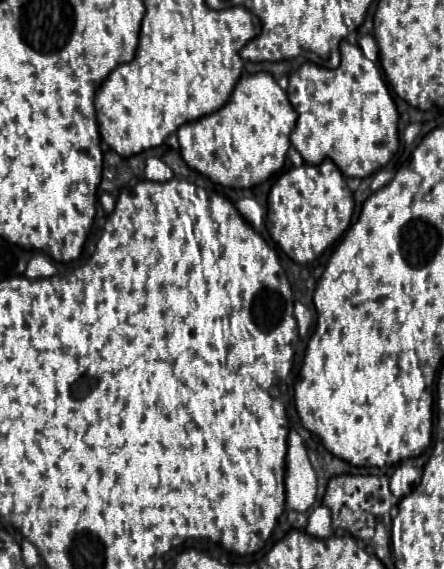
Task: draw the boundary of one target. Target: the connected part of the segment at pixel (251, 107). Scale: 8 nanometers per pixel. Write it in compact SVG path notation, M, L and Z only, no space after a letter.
M259 72L253 76L241 76L237 82L229 102L211 116L203 116L201 120L183 124L177 132L181 144L181 156L189 168L205 174L213 182L227 188L253 188L271 176L275 176L287 158L287 150L291 146L289 136L295 128L297 114L287 100L287 94L279 88L275 78L269 72Z

